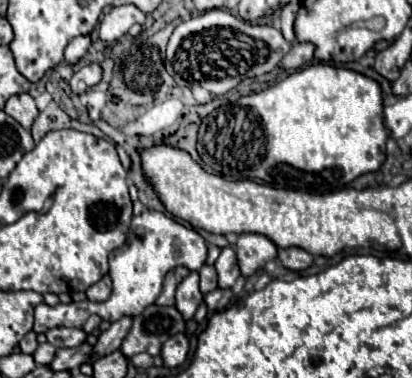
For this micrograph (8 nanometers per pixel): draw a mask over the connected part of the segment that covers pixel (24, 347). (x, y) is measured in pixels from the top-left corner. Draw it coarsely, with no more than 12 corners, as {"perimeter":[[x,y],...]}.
{"perimeter":[[28,332],[22,338],[20,350],[34,354],[38,348],[36,332]]}

